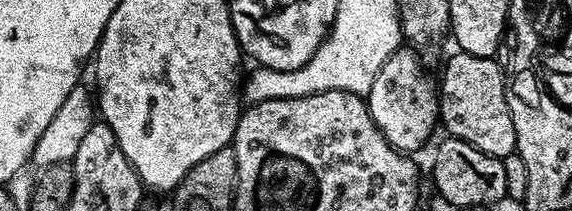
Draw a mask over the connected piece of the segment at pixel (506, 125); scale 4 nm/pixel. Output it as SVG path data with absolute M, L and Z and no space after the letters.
M458 50L445 63L445 72L439 75L439 123L446 136L467 141L467 145L475 145L483 153L496 159L505 159L517 149L515 141L515 121L511 121L511 109L507 105L505 92L505 75L496 58L475 57L471 53Z

